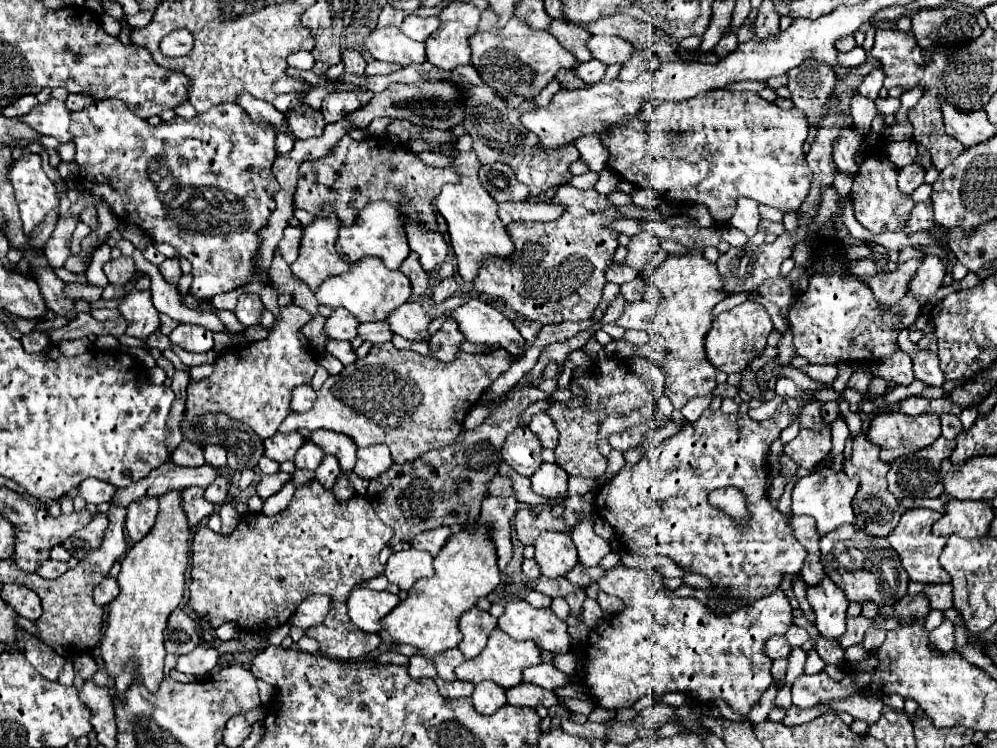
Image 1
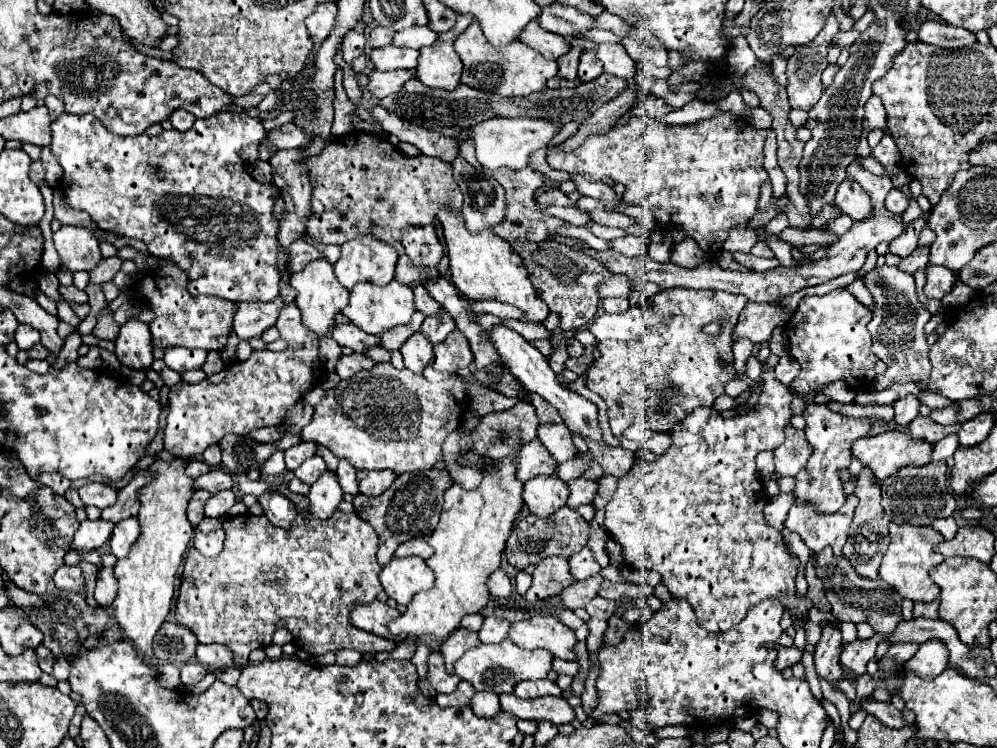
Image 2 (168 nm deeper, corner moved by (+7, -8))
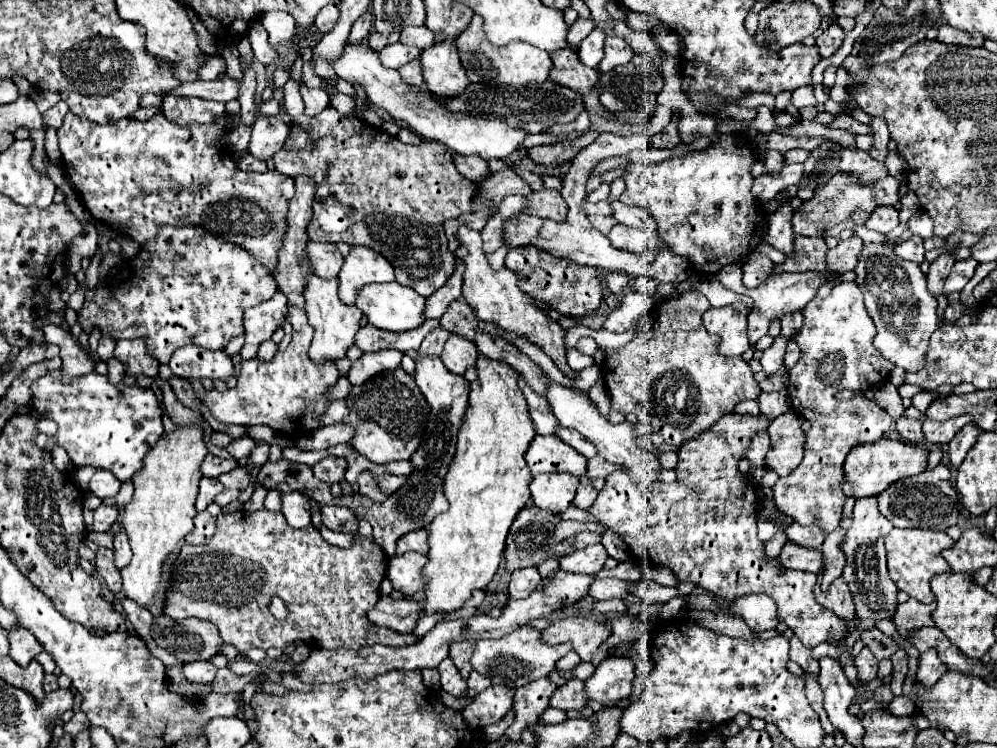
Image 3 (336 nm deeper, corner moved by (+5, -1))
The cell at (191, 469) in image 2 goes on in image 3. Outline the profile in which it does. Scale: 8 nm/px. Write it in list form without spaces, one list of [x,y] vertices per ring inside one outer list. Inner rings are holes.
[[[207,455],[201,465],[201,471],[205,477],[219,477],[227,471],[233,471],[235,467],[239,467],[239,463],[235,459],[221,459],[215,455]]]

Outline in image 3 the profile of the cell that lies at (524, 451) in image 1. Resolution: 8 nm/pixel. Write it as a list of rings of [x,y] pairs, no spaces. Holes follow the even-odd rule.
[[[537,435],[525,453],[525,461],[533,475],[571,473],[575,477],[581,477],[587,471],[587,459],[563,443],[557,435]]]

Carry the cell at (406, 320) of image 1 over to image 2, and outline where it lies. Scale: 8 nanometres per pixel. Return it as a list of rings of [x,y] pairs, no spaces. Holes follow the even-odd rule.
[[[417,330],[417,334],[413,334],[411,338],[405,340],[405,344],[399,348],[399,352],[403,354],[405,366],[409,370],[421,374],[433,356],[433,344],[425,338],[425,334],[421,334]]]

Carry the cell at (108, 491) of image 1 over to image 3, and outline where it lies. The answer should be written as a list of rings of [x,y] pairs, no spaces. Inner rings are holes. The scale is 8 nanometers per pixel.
[[[97,469],[95,475],[91,477],[91,493],[97,495],[99,499],[107,499],[107,497],[115,497],[119,487],[121,487],[121,481],[115,479],[115,475],[111,475],[111,471],[105,471],[105,469]]]

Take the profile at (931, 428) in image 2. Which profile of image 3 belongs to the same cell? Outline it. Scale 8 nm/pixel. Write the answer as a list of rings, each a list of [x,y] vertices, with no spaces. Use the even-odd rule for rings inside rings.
[[[959,415],[959,417],[947,419],[947,421],[939,421],[939,423],[931,421],[931,419],[925,419],[923,421],[923,433],[925,433],[925,439],[929,443],[945,445],[963,429],[963,425],[967,425],[971,421],[973,419],[969,415]]]

